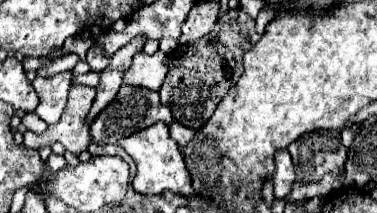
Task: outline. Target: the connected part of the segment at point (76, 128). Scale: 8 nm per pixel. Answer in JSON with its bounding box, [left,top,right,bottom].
[24,86,96,156]

